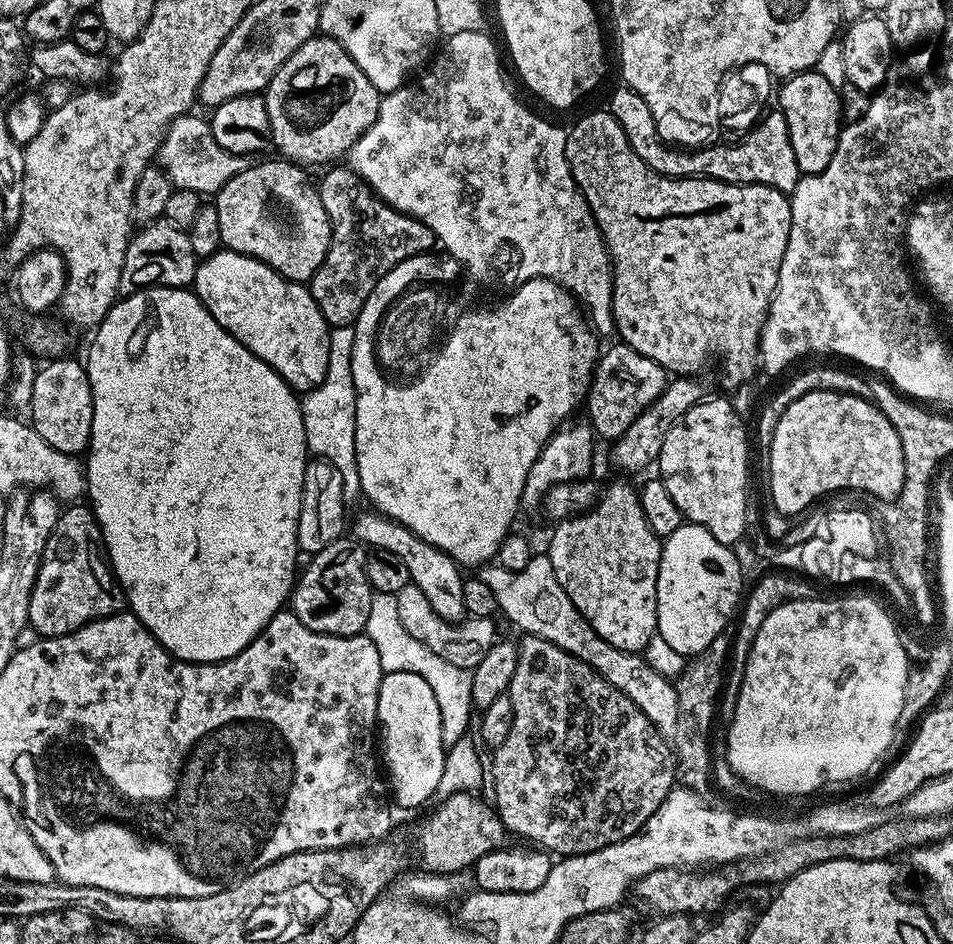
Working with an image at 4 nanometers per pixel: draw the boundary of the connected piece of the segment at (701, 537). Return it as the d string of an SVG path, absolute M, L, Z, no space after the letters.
M691 522L681 524L680 528L674 530L674 534L667 537L662 544L656 591L657 633L666 640L667 645L679 649L685 658L695 656L699 649L710 646L714 638L722 635L728 616L737 615L738 601L742 596L740 583L742 583L740 569L736 566L736 556L731 552L729 545L720 544L718 538L714 538L710 530L706 530L700 524Z

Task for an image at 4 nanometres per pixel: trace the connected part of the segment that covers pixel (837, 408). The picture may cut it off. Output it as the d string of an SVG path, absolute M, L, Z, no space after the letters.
M811 392L786 406L786 414L778 418L778 426L774 426L774 434L771 440L767 441L768 448L768 492L772 495L771 507L777 508L782 515L789 518L796 518L799 512L804 512L816 499L827 497L840 489L857 488L869 496L876 496L887 502L895 501L900 492L903 491L906 481L906 467L904 465L903 444L899 441L898 430L886 418L886 414L872 402L871 399L863 396L852 396L848 392Z

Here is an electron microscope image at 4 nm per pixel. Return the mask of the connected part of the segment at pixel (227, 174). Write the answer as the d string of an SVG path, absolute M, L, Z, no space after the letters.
M197 114L177 116L168 127L168 133L164 135L164 141L160 143L158 153L159 167L167 171L168 177L172 179L173 189L181 188L201 194L215 194L220 191L230 178L242 174L242 170L250 167L247 156L239 156L222 146L212 133L212 125L207 119L204 120Z

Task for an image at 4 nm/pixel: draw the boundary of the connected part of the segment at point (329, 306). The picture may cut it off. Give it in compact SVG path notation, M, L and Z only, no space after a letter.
M340 166L329 167L324 181L319 181L318 184L322 206L326 206L326 214L332 223L332 245L328 248L322 266L318 266L318 270L312 275L310 287L312 296L318 302L324 317L328 319L329 325L355 325L360 319L360 311L366 298L370 298L377 282L407 256L419 256L416 248L420 248L420 244L434 244L434 240L429 236L396 236L396 209L375 195L373 189L353 169L347 166L336 167Z

